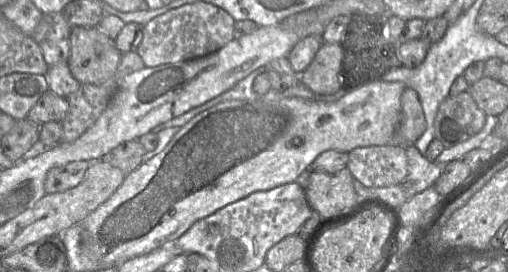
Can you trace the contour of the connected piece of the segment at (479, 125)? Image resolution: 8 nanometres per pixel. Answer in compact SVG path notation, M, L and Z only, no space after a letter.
M464 91L455 96L448 96L439 106L435 121L434 121L434 130L435 138L441 141L444 145L444 148L453 147L459 143L462 143L472 136L476 135L482 130L486 122L486 113L479 108L473 99L470 92Z

